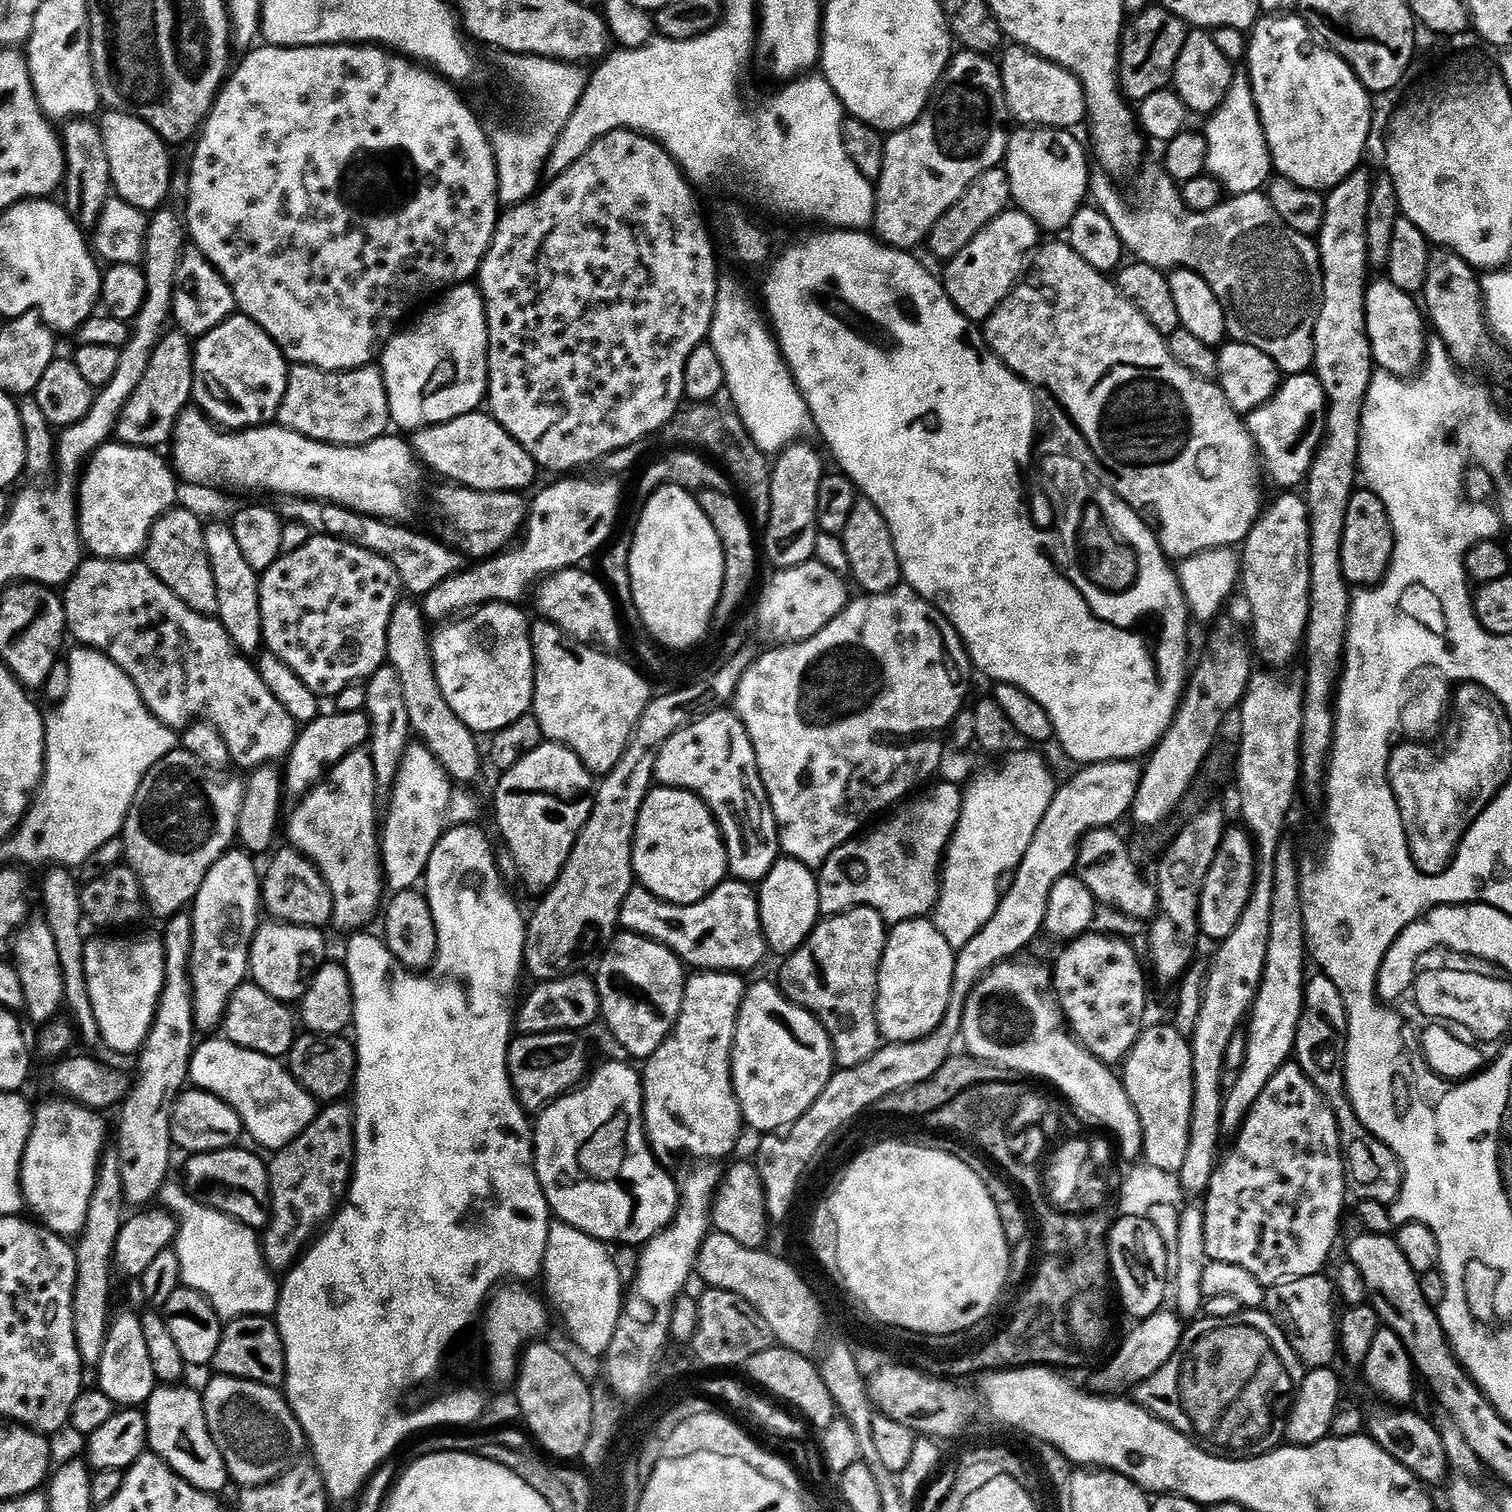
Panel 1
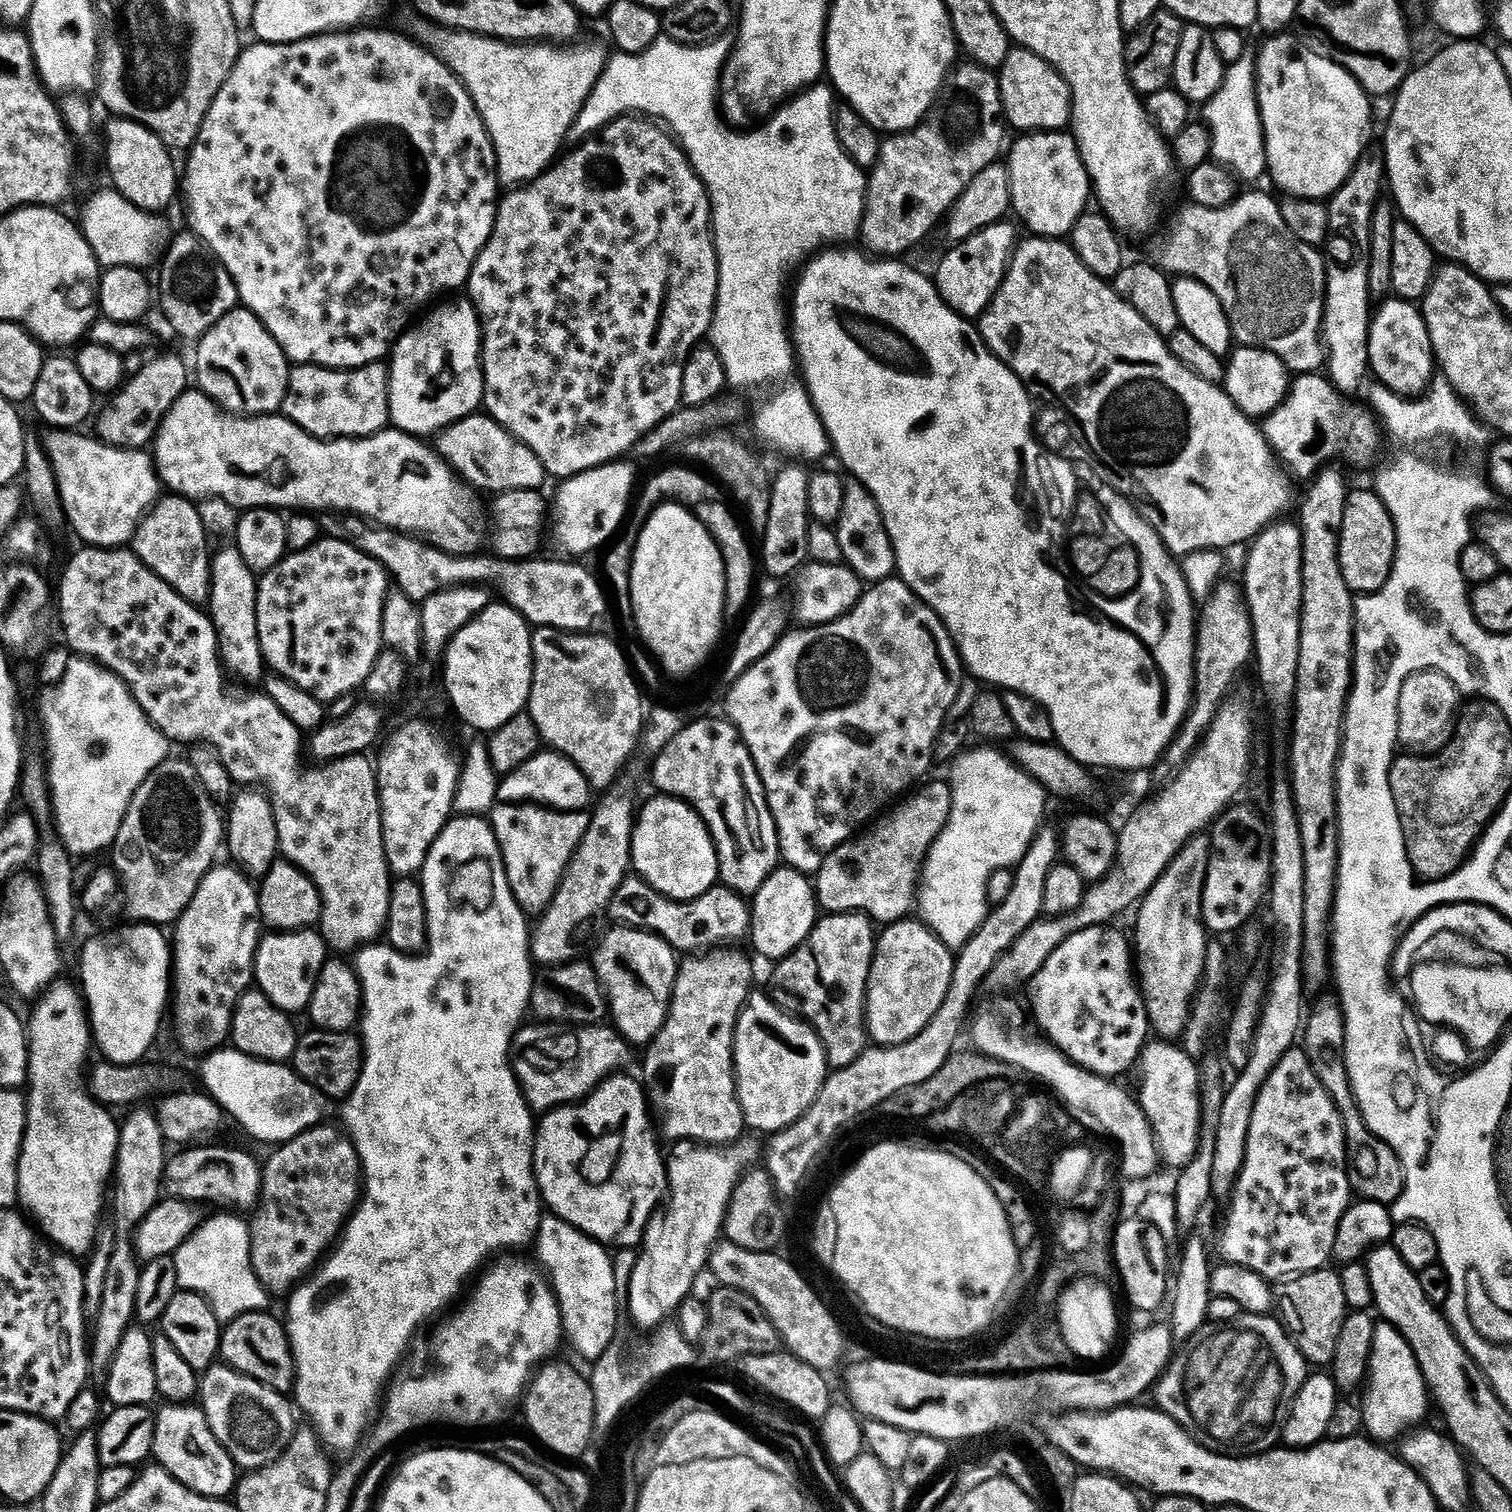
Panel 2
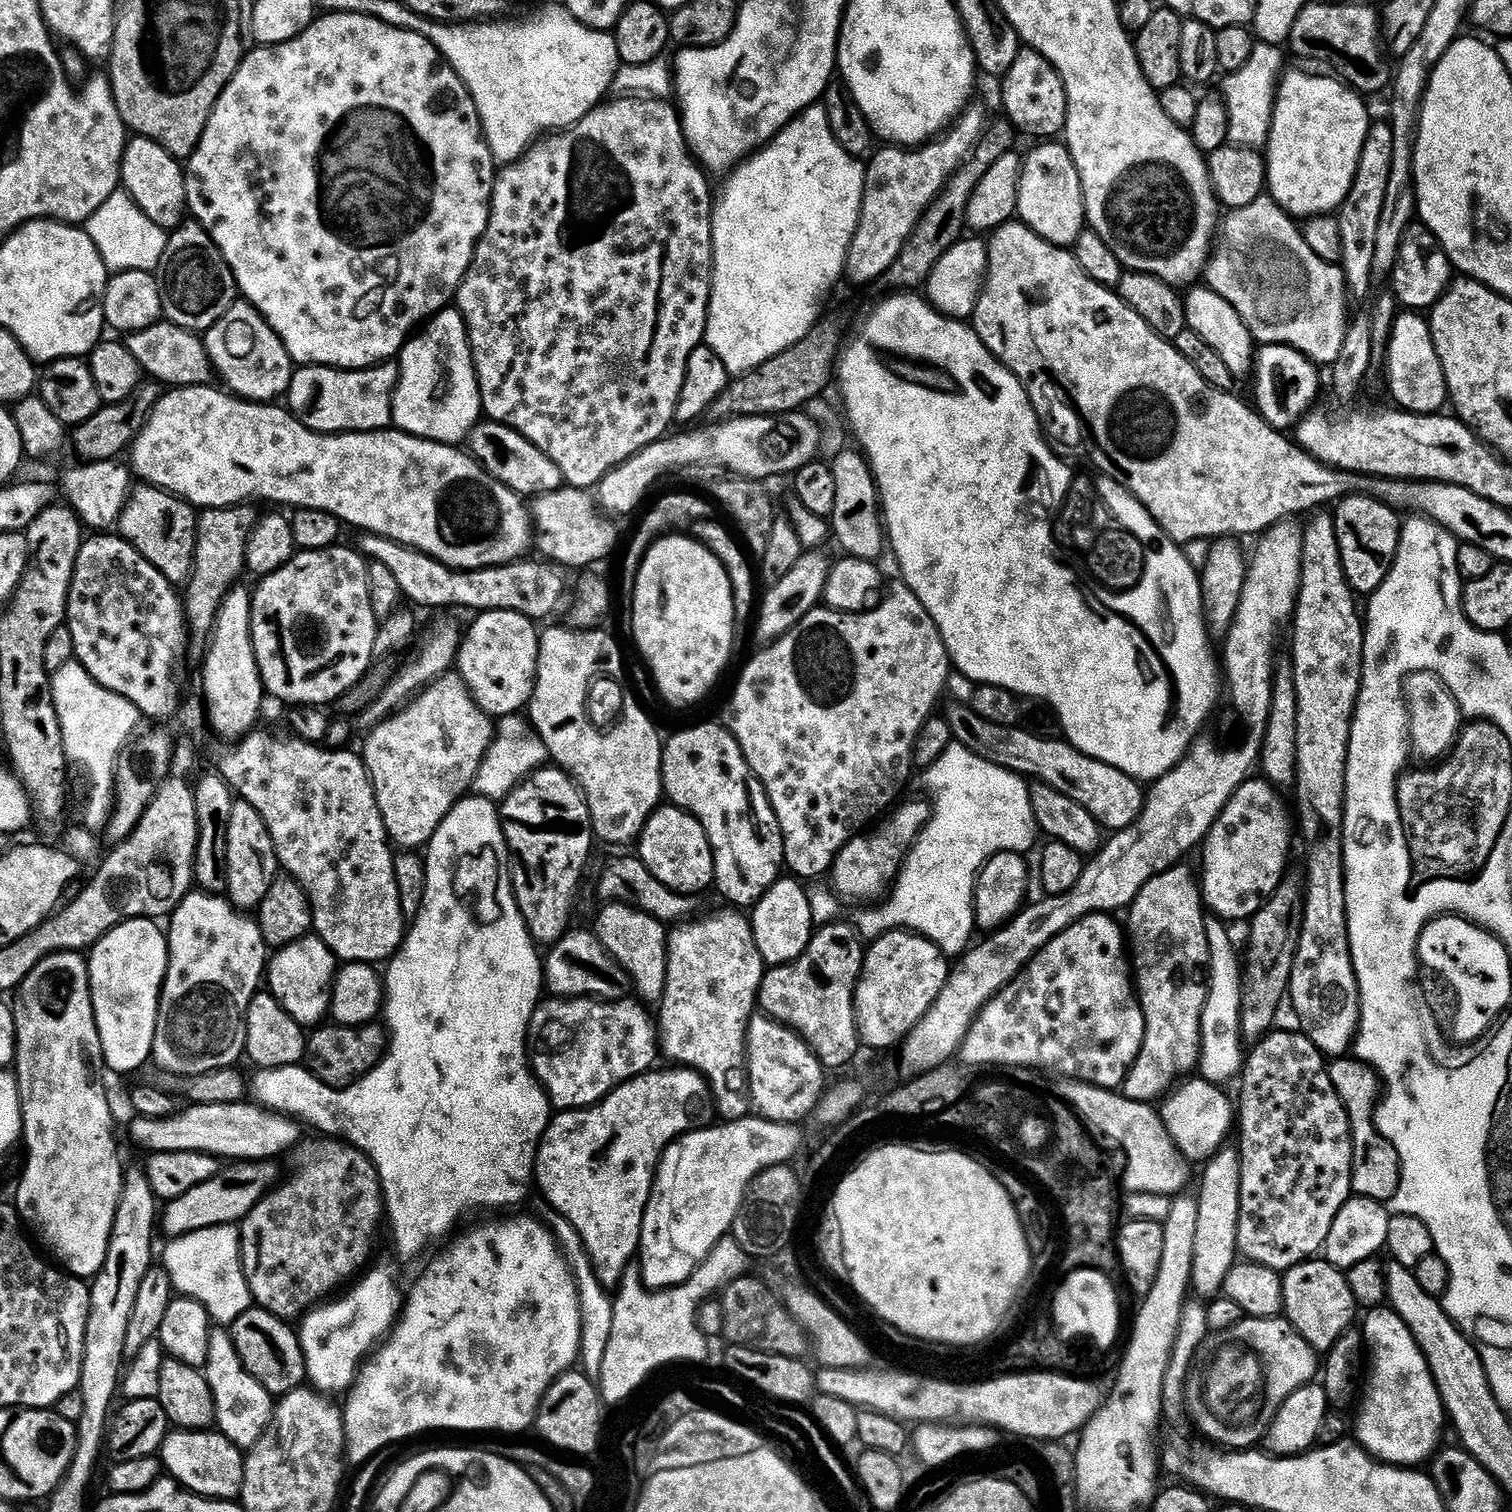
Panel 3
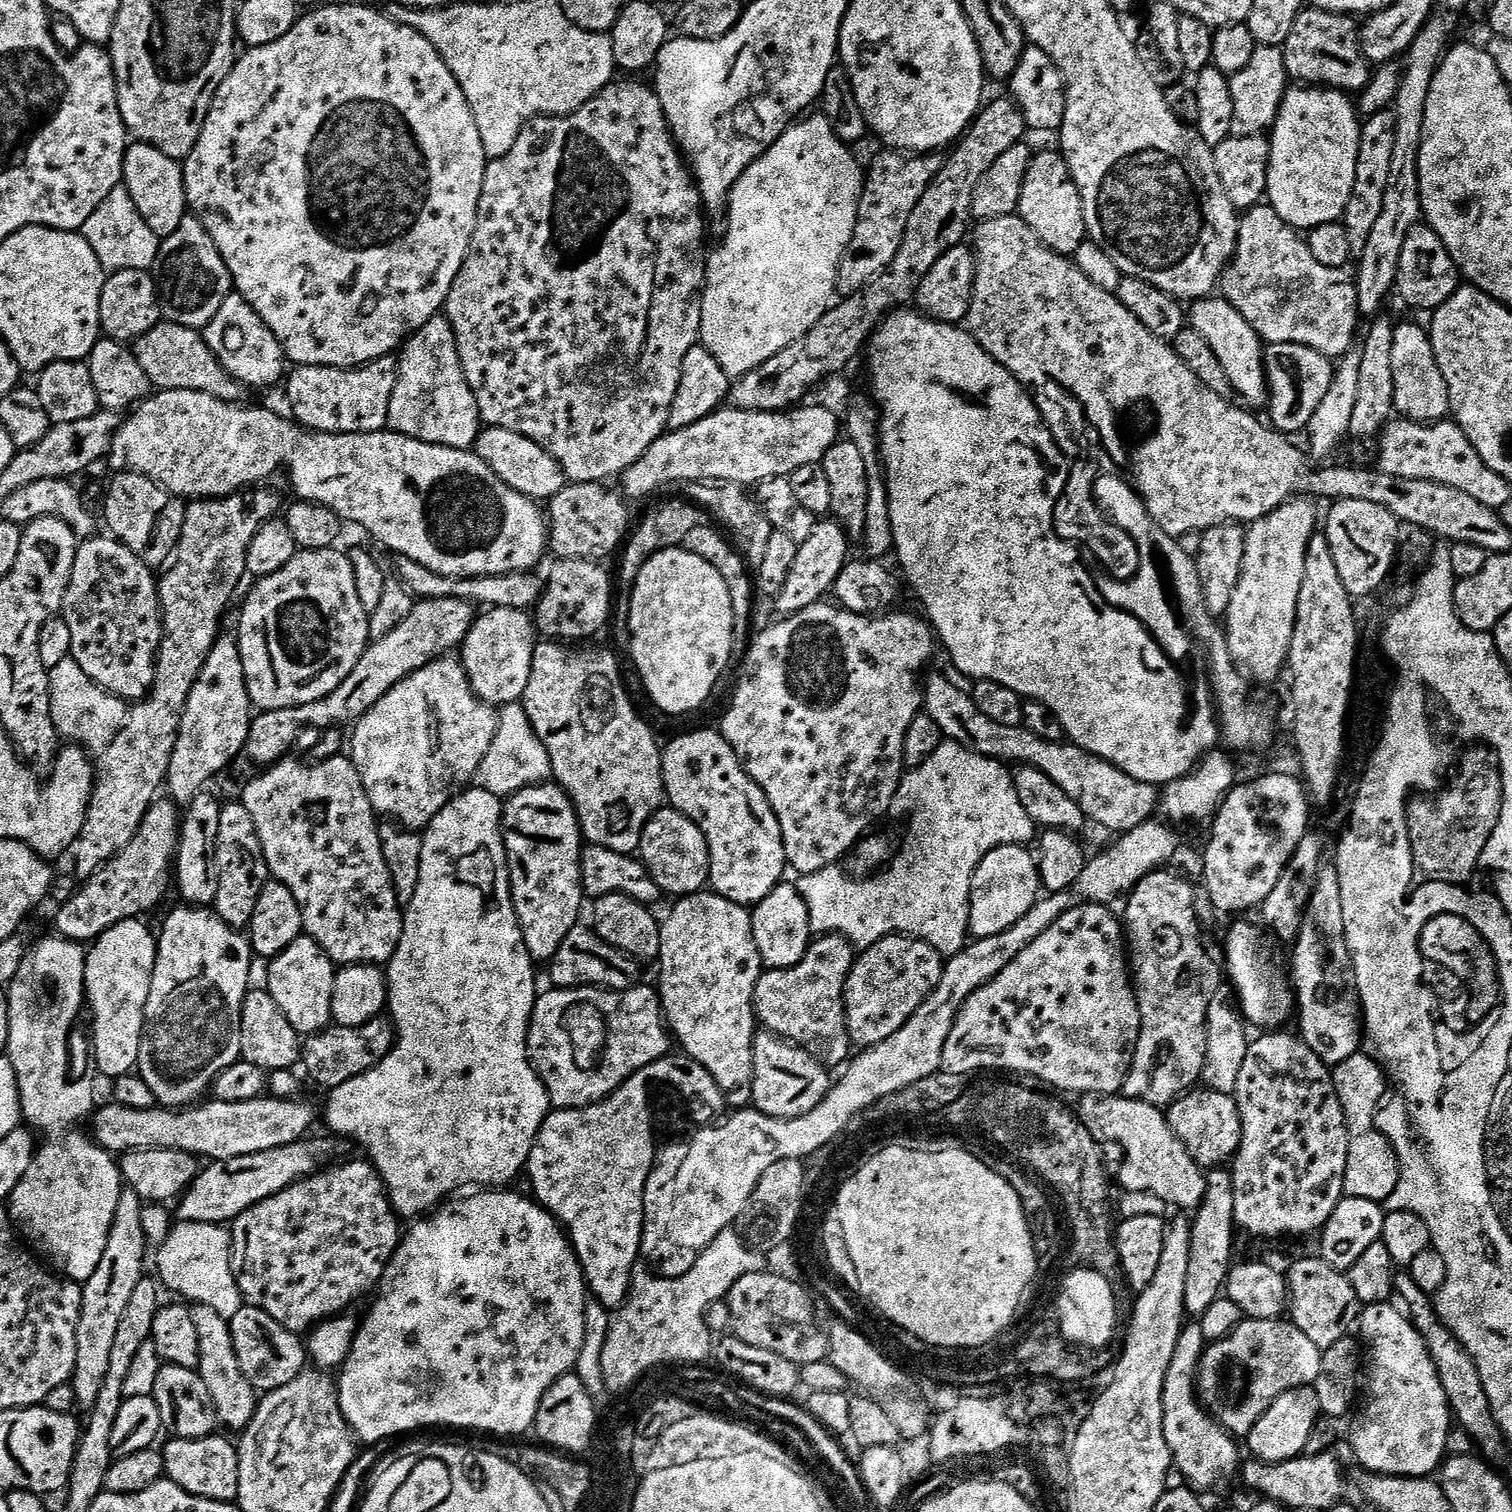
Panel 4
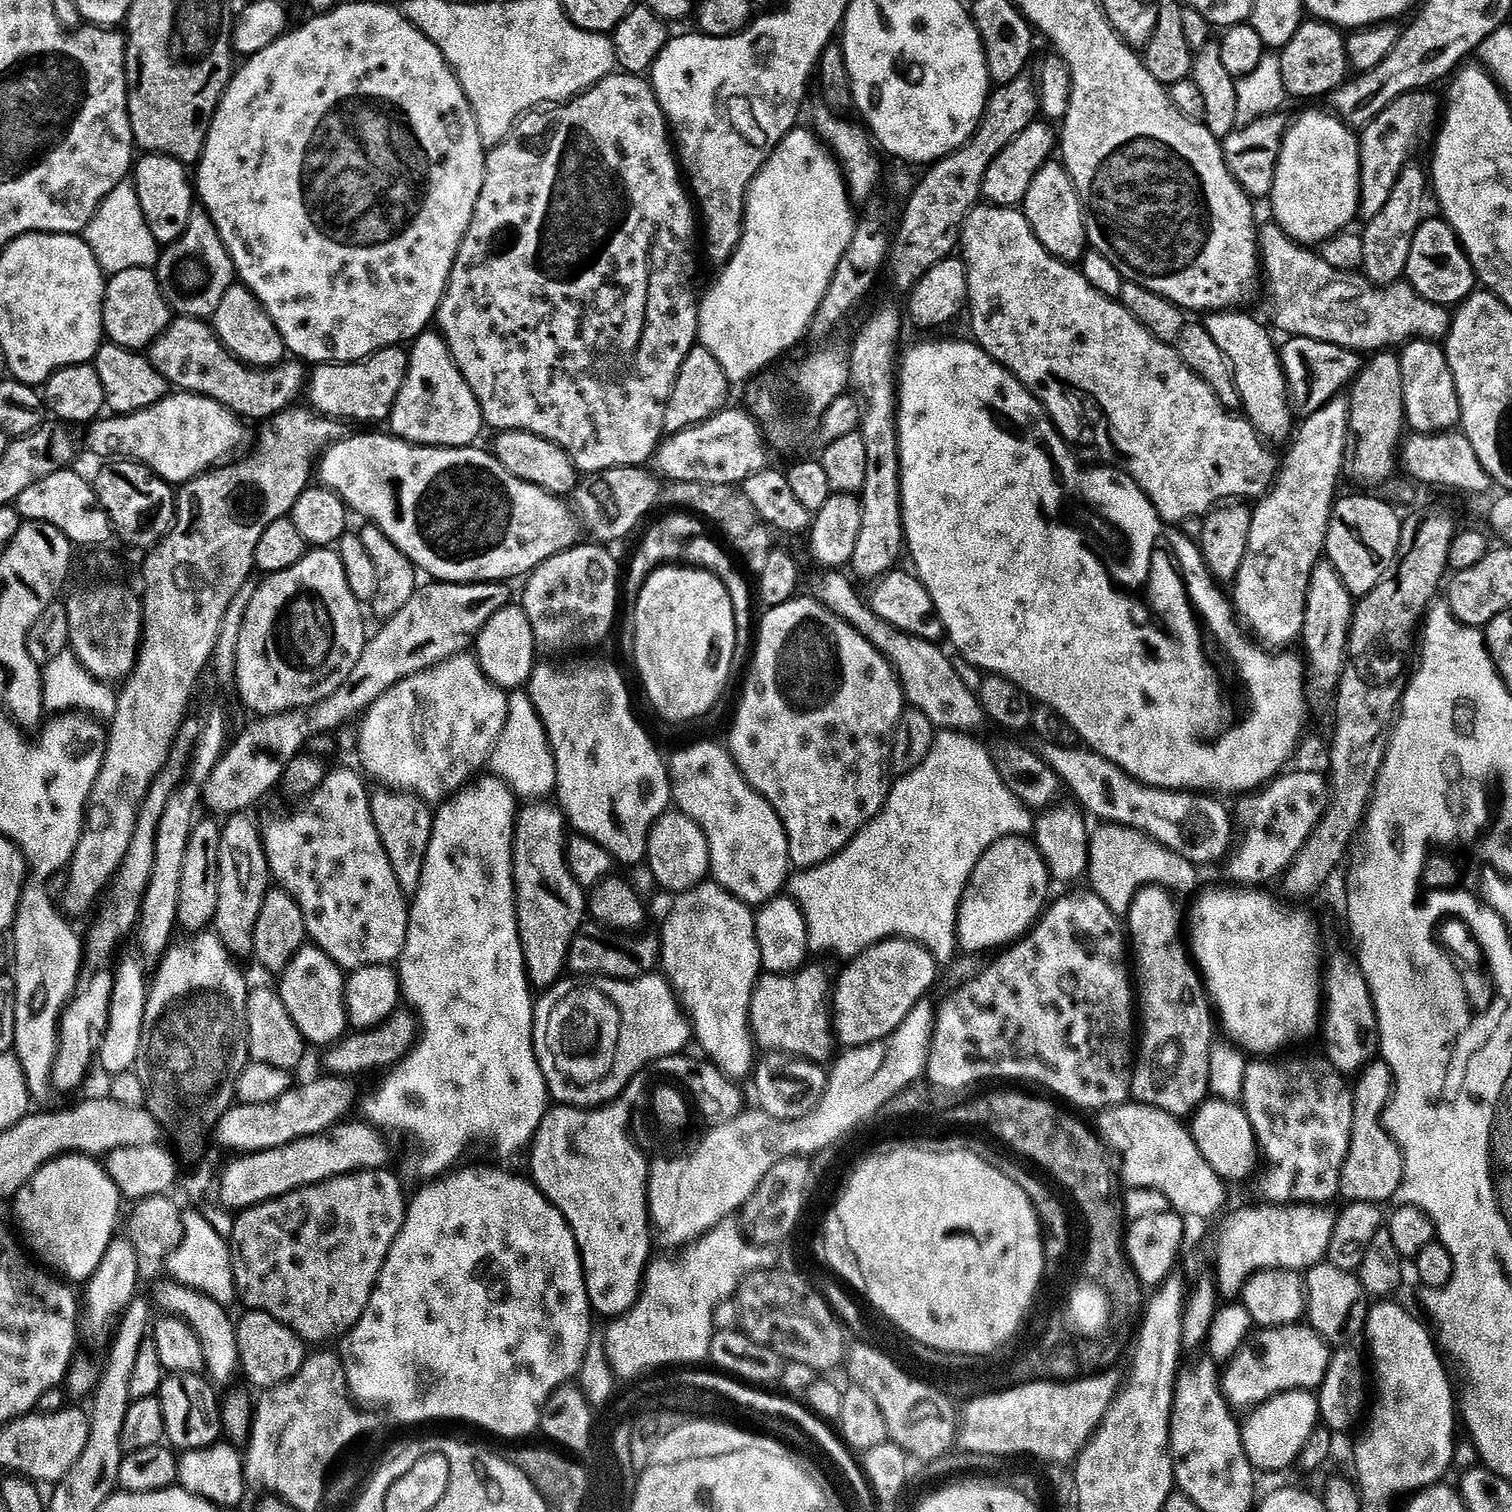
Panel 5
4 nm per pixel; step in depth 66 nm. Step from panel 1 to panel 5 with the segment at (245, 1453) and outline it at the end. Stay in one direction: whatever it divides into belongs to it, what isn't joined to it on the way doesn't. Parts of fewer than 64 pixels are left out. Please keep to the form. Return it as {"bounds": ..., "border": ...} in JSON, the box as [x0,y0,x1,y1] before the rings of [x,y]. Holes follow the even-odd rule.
{"bounds":[150,1278,240,1385],"border":[[[164,1278],[164,1281],[153,1290],[150,1300],[163,1315],[176,1316],[186,1321],[194,1330],[194,1334],[198,1334],[198,1342],[202,1342],[204,1366],[213,1385],[228,1384],[238,1376],[240,1355],[236,1341],[236,1324],[228,1317],[229,1309],[225,1305],[214,1302],[214,1298],[188,1288],[185,1284],[179,1284],[171,1278]]]}

